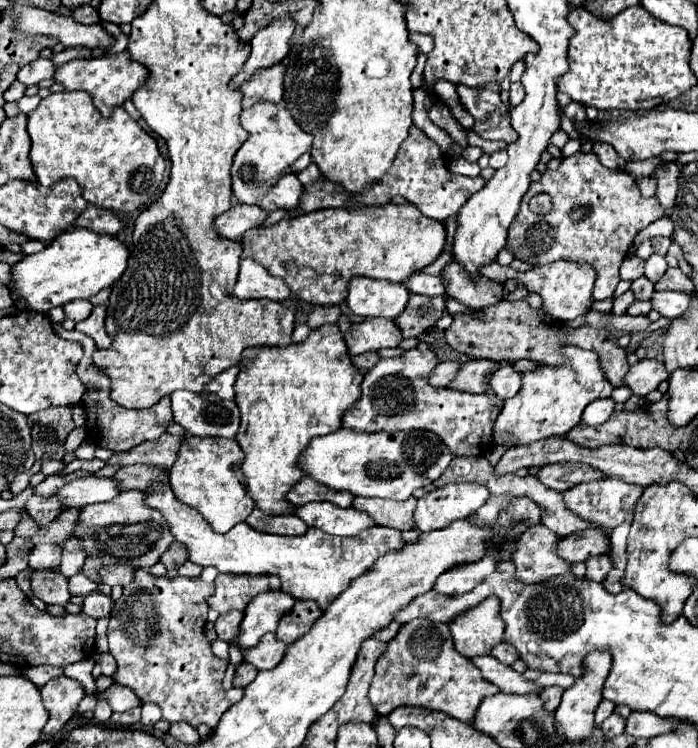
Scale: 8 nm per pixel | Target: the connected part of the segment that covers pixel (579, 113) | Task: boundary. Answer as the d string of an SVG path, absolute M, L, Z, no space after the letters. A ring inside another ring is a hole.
M569 103L563 111L569 119L573 119L573 123L583 123L587 119L585 117L585 107L581 103Z

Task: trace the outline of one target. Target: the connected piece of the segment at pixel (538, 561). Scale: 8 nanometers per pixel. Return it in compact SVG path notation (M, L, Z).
M543 523L529 527L519 537L517 551L513 555L517 579L521 579L523 583L539 583L543 579L569 573L571 563L559 557L555 545L559 545L559 537L551 535L551 531L543 527Z

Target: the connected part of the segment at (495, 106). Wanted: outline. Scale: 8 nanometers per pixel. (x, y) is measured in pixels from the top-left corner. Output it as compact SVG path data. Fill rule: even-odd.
M457 85L457 93L465 109L473 115L473 131L485 139L513 143L518 134L511 125L510 111L501 101L499 93L475 91L465 85Z

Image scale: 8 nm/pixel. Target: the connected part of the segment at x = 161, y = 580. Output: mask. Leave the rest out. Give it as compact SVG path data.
M137 569L135 579L127 587L123 587L123 595L115 601L111 609L107 641L109 653L117 661L117 673L113 675L113 681L133 689L143 703L157 703L163 711L163 719L167 719L169 723L185 721L193 727L205 723L213 729L219 723L221 715L227 711L227 707L237 703L245 693L243 689L225 691L221 687L221 679L229 661L219 659L211 651L211 643L205 637L205 623L209 611L205 597L209 597L211 591L213 583L205 583L199 577L155 577L149 573L149 569Z

